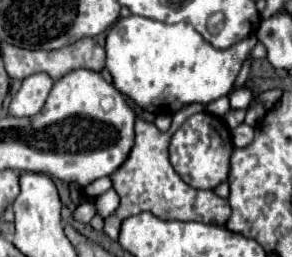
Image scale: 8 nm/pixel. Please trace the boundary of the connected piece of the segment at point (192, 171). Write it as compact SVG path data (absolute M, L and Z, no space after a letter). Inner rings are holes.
M195 113L191 115L171 137L169 155L171 165L177 171L177 175L195 189L215 189L219 183L229 179L229 167L231 167L231 153L233 153L233 141L229 127L211 113Z

